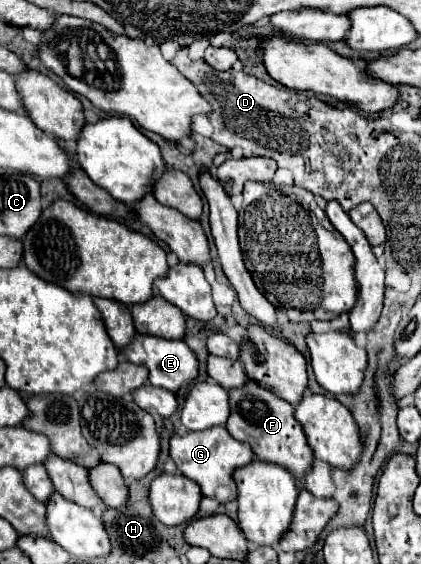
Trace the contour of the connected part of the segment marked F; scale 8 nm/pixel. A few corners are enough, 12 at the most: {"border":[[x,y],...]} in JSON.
{"border":[[254,381],[226,429],[302,483],[314,467],[294,407]]}

